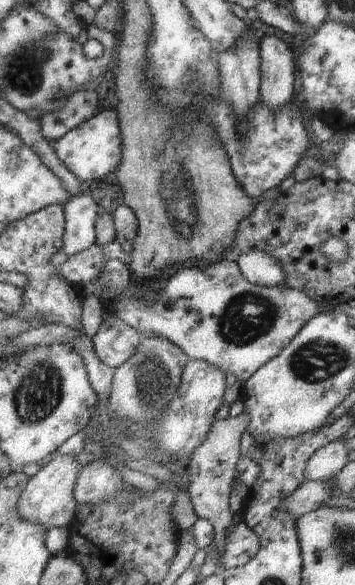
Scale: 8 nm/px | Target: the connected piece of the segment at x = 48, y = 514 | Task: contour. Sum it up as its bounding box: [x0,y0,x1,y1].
[18,456,83,527]

